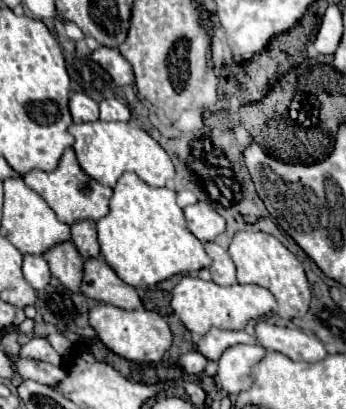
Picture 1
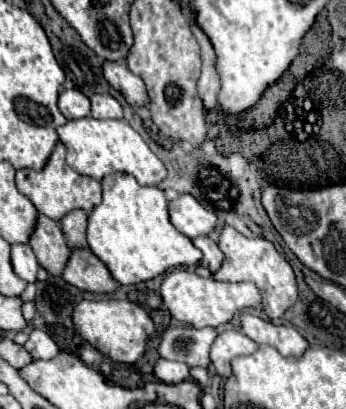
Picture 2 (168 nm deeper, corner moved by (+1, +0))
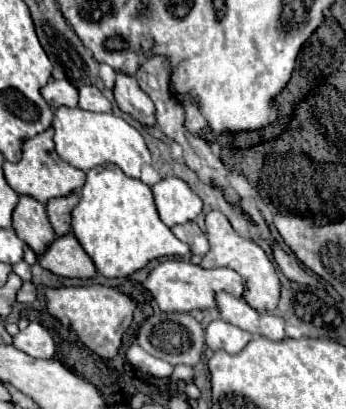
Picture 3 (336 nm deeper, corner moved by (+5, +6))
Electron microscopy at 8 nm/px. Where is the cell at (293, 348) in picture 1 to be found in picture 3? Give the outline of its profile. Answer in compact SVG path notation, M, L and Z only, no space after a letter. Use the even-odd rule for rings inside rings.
M219 293L217 309L219 309L223 321L237 325L243 331L267 337L271 341L283 341L287 337L285 321L281 317L271 315L271 313L261 313L261 311L249 307L239 297L233 297L229 293Z

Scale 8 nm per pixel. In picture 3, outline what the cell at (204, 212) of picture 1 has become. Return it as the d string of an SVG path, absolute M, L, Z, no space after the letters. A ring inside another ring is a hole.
M169 177L151 187L155 195L155 205L161 221L167 227L189 223L201 215L203 201L189 189L189 185L179 177Z

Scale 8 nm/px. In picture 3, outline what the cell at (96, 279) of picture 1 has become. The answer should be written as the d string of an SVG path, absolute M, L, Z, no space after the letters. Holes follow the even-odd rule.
M73 235L57 237L49 249L39 257L41 267L49 269L61 277L77 277L77 279L93 279L97 275L97 267L91 257L85 253L81 243Z

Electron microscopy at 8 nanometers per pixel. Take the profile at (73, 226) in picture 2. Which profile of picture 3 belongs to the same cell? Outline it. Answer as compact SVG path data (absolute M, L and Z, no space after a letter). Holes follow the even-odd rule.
M79 193L51 199L47 203L47 215L49 215L49 221L51 221L57 237L71 233L71 213L73 213L77 203L79 203Z

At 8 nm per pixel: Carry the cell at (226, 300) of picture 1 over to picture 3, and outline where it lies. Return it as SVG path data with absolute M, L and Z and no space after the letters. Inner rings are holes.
M177 259L161 261L147 277L145 287L151 291L153 299L165 313L191 313L217 307L215 295L219 291L227 291L235 297L243 297L243 279L233 269L201 269L199 265L191 265Z

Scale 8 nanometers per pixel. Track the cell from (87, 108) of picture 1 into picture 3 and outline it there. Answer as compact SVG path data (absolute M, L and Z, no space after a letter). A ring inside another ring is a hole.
M51 81L41 89L41 93L53 109L57 109L61 105L77 107L77 103L79 103L79 91L69 81Z

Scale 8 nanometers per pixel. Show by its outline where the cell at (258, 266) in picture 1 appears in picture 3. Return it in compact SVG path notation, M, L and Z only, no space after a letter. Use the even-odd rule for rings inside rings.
M211 211L207 215L207 237L209 237L209 253L203 257L201 267L203 269L215 269L215 267L229 267L233 271L237 271L243 281L245 281L245 295L243 299L257 311L265 311L265 313L273 313L277 309L279 303L279 291L281 291L281 283L277 277L277 269L271 263L271 259L267 257L267 253L251 239L245 239L241 235L235 233L235 229L231 227L231 223L227 221L227 217L221 211Z

